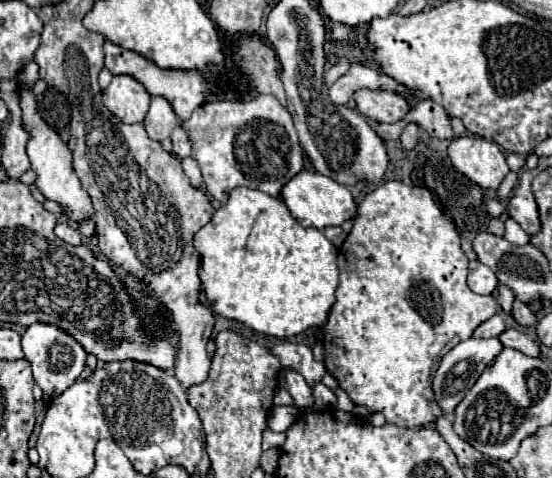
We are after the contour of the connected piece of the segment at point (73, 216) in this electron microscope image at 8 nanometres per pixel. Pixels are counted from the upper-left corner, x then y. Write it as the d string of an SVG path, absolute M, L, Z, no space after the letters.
M20 85L18 89L20 93L20 109L22 109L22 127L26 129L26 133L30 135L28 143L26 143L26 153L30 159L30 167L36 173L36 189L48 199L48 201L56 201L62 209L68 221L72 223L82 223L86 219L94 217L94 207L90 201L90 195L86 193L86 189L82 187L78 175L74 173L74 165L72 165L72 153L68 149L68 145L60 139L60 135L46 125L46 121L42 119L40 111L38 111L38 101L36 95L32 93L32 87L28 85Z

